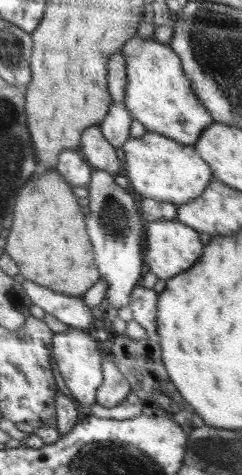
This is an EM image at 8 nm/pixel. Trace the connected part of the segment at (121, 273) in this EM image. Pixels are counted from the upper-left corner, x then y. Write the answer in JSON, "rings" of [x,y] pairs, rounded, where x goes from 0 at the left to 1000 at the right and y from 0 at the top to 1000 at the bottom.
{"rings":[[[388,356],[364,398],[364,448],[351,451],[355,488],[380,512],[393,554],[417,585],[442,594],[438,636],[463,648],[500,651],[529,646],[537,621],[554,604],[587,585],[587,552],[595,541],[595,516],[607,514],[603,478],[612,465],[591,459],[570,442],[570,413],[541,398],[496,394],[471,383],[471,368],[413,356]]]}

